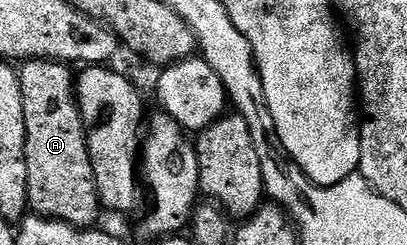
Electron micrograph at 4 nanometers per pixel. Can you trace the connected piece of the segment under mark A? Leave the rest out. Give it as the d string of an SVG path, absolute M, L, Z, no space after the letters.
M28 60L19 67L26 112L27 205L33 206L37 215L76 224L84 214L80 185L92 170L93 155L76 102L74 74L68 70L59 60Z

